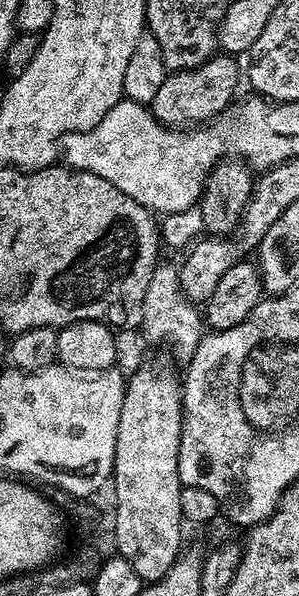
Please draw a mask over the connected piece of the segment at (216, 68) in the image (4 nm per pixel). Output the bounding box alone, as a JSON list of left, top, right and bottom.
[150,55,242,130]

